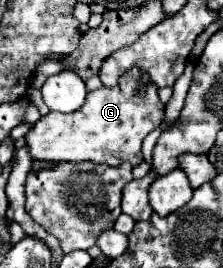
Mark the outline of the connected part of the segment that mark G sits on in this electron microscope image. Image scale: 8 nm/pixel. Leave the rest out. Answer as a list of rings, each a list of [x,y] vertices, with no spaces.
[[[128,70],[114,88],[100,88],[94,92],[88,92],[86,102],[82,108],[78,108],[72,114],[60,114],[60,112],[50,112],[42,116],[30,132],[24,136],[28,154],[34,160],[50,160],[50,162],[94,162],[94,164],[106,164],[106,166],[120,166],[122,162],[130,162],[132,166],[138,166],[142,162],[142,140],[162,122],[164,116],[164,104],[158,98],[156,86],[146,86],[144,78],[136,74],[136,70]]]

